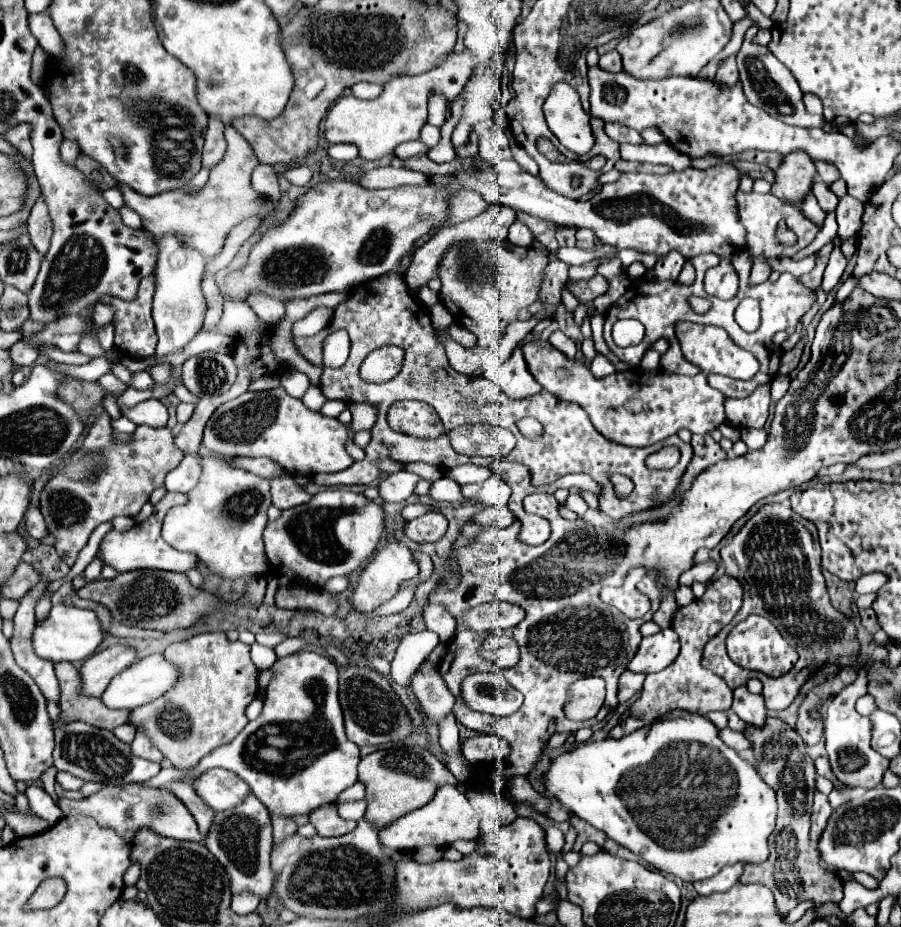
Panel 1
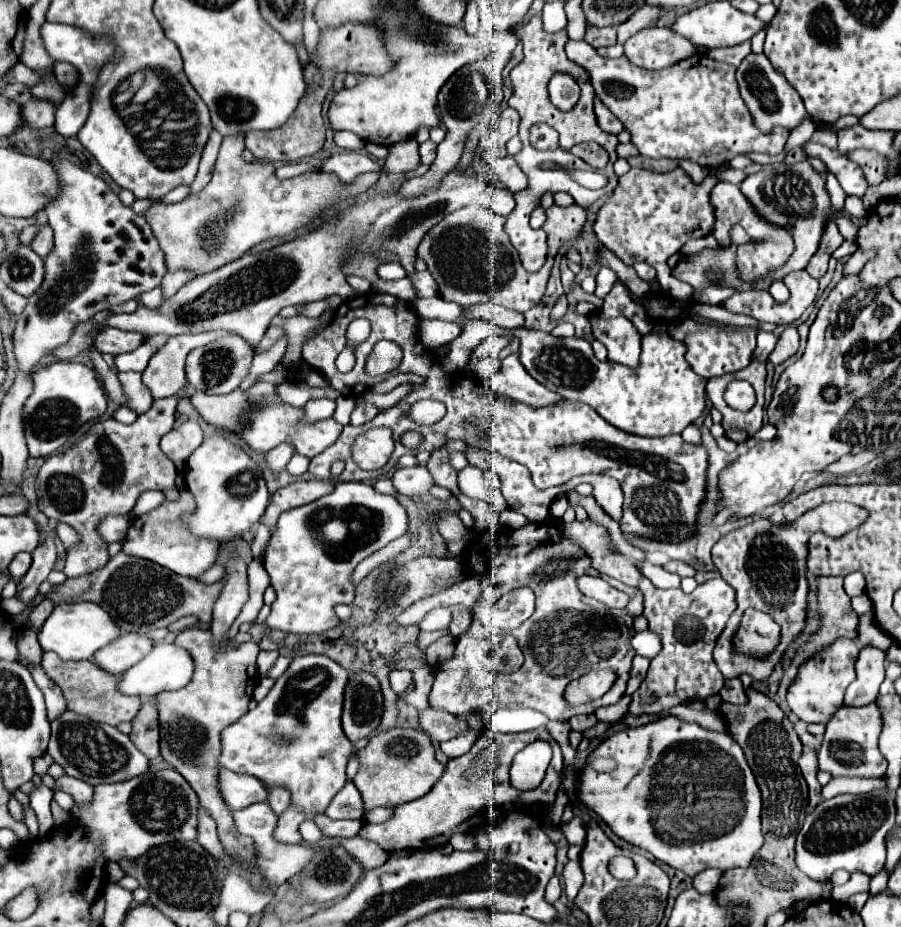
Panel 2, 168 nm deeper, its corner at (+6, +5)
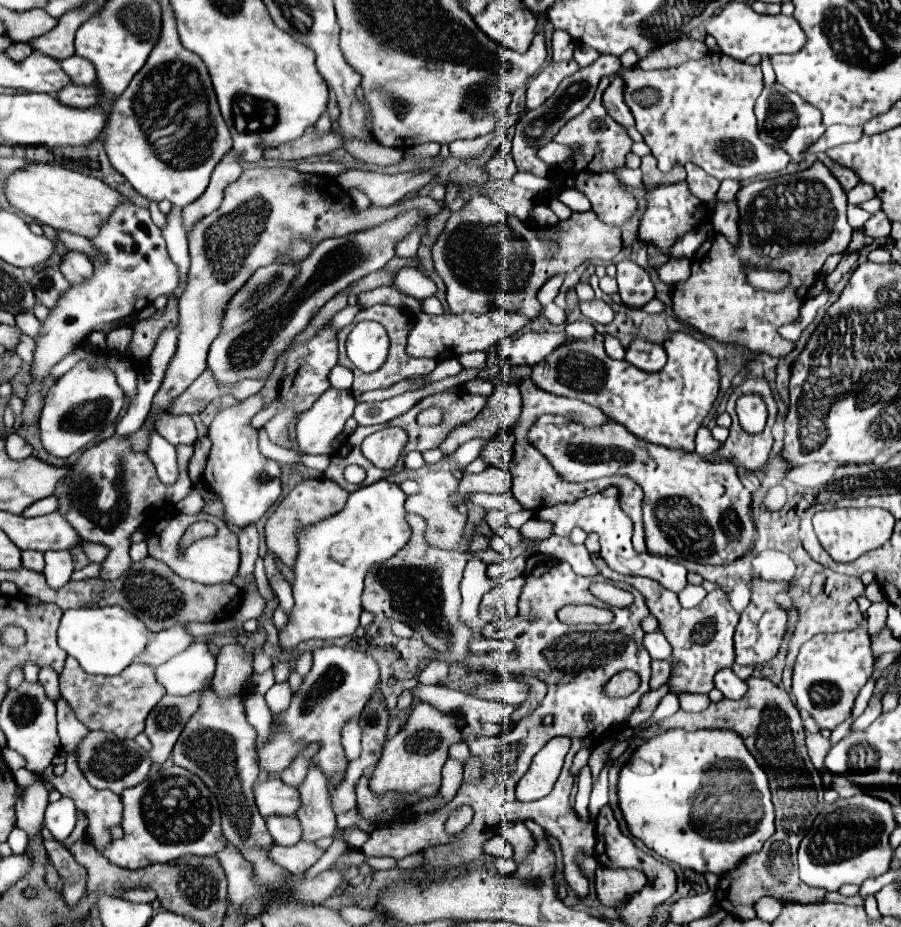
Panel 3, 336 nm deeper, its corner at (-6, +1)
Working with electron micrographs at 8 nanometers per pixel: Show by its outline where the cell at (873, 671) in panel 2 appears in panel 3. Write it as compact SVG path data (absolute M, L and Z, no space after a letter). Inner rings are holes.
M847 719L832 731L830 737L831 746L836 745L841 739L843 739L851 731L852 721L854 721L854 719Z

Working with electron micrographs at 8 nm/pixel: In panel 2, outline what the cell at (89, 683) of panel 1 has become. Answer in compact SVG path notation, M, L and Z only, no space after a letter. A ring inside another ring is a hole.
M124 633L114 643L102 647L98 655L94 655L92 663L102 667L104 671L124 673L132 665L136 665L142 657L146 657L152 649L152 641L148 637L136 633Z

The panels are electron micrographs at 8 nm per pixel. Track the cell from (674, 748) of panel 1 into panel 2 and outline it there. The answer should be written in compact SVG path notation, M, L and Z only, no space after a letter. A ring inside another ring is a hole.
M664 715L652 723L626 727L624 731L604 737L578 775L576 797L620 839L652 853L658 861L684 871L688 877L694 877L708 867L722 871L748 867L750 859L754 859L764 845L760 831L760 787L738 743L728 743L728 735L710 733L696 723L682 721L674 715ZM590 759L612 759L614 767L602 771L592 767ZM664 833L670 833L668 841L664 839Z

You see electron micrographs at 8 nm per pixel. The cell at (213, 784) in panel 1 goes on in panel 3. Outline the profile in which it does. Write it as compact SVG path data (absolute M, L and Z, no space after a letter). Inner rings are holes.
M270 777L266 783L254 785L256 805L262 817L270 815L296 815L300 807L300 793L296 787L288 787L278 777Z

